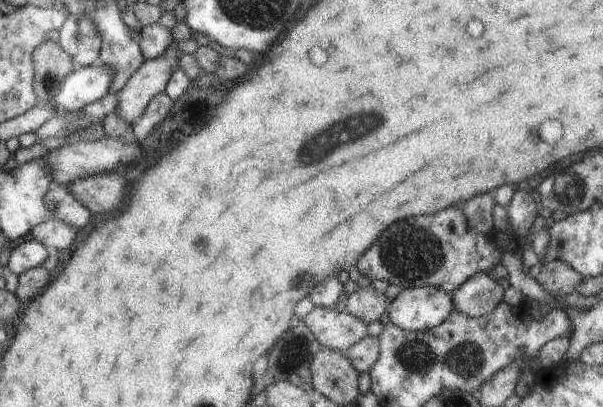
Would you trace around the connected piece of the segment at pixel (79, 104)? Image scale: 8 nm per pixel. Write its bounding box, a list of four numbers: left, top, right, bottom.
[47,66,115,114]

